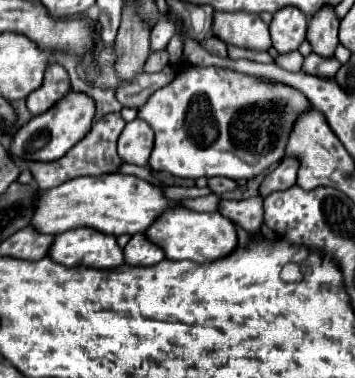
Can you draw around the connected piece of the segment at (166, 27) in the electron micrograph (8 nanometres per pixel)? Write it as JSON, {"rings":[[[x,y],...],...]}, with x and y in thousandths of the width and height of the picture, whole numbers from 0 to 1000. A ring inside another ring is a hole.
{"rings":[[[454,48],[454,53],[437,63],[437,74],[425,79],[425,132],[431,132],[431,138],[465,132],[487,90],[493,90],[493,63],[487,63],[482,53]]]}

